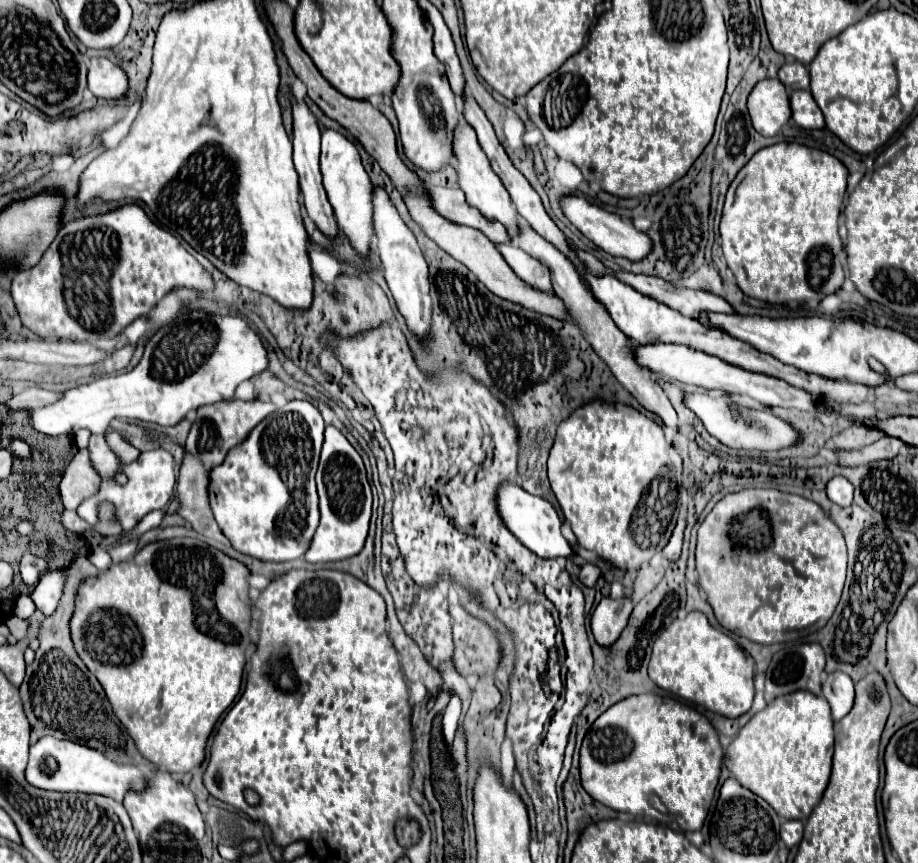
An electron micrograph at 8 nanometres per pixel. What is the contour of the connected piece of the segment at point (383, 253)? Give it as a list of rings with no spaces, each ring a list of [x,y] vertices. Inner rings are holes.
[[[374,186],[372,206],[374,206],[374,236],[384,268],[384,278],[388,282],[388,288],[392,290],[398,312],[406,318],[408,328],[420,338],[424,338],[430,330],[430,308],[432,308],[430,294],[428,294],[428,286],[430,286],[428,264],[420,252],[416,236],[404,224],[404,220],[396,212],[396,206],[390,202],[390,196],[382,186]]]

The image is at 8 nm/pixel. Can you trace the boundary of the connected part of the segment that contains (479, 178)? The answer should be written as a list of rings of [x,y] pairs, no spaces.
[[[462,120],[462,122],[456,124],[456,132],[454,132],[452,138],[454,138],[454,142],[452,142],[454,144],[452,146],[454,148],[454,156],[456,156],[456,162],[458,162],[458,166],[456,166],[458,184],[464,190],[468,204],[478,208],[486,218],[502,222],[506,226],[508,234],[512,236],[512,240],[516,240],[516,236],[518,236],[518,212],[510,202],[508,190],[504,188],[500,178],[490,168],[488,158],[484,156],[484,150],[480,148],[480,144],[476,140],[476,132],[472,132],[472,128],[468,128],[468,124],[464,124],[464,120]]]

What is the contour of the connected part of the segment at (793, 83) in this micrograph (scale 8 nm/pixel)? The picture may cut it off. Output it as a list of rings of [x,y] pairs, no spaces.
[[[786,62],[778,72],[778,80],[786,86],[788,92],[806,90],[808,84],[810,84],[808,68],[804,64],[800,64],[800,62]]]

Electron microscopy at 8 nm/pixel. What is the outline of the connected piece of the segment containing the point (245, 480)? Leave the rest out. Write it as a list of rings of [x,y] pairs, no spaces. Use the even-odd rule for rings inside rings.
[[[292,400],[284,408],[272,412],[272,416],[266,416],[244,440],[244,444],[232,448],[226,460],[218,468],[214,468],[210,480],[210,506],[222,534],[230,540],[230,544],[236,550],[258,560],[272,562],[288,562],[304,556],[318,528],[320,518],[314,474],[318,468],[322,442],[324,420],[320,410],[308,400]],[[290,486],[300,486],[300,506],[298,502],[294,502]]]

